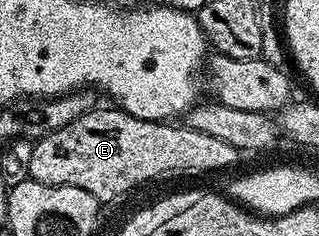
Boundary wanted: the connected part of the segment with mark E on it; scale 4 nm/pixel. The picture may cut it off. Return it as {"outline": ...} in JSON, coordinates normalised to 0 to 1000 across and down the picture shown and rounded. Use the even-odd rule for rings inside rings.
{"outline":[[[304,458],[245,492],[232,525],[207,525],[207,542],[182,542],[182,559],[110,589],[85,750],[160,788],[257,797],[317,860],[339,864],[348,839],[376,839],[398,805],[498,737],[539,737],[549,720],[618,720],[627,737],[649,720],[702,720],[746,669],[743,636],[708,610],[708,593],[599,551],[586,525],[461,517],[408,492],[392,466],[348,462]]]}

